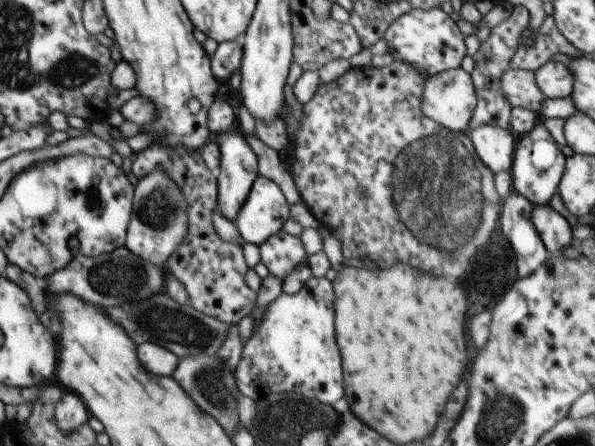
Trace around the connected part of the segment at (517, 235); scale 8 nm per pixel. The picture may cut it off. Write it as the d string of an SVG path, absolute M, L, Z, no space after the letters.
M513 193L503 202L500 227L517 256L520 278L528 277L549 258L550 253L541 241L538 230L531 220L534 205L523 195Z

